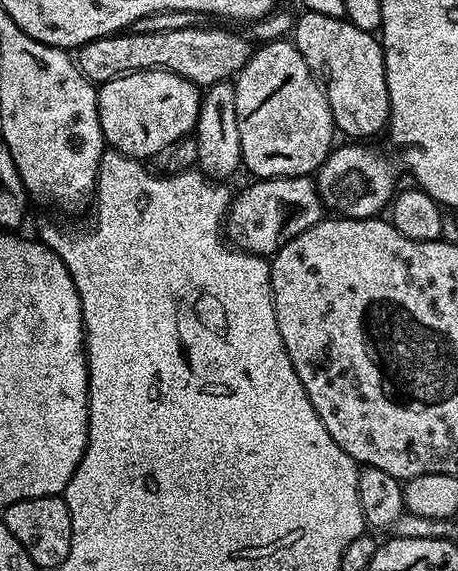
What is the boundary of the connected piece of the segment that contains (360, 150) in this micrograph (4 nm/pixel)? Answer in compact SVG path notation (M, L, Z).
M344 143L341 147L333 148L327 159L320 164L319 169L314 174L316 189L320 192L320 198L325 206L333 214L341 217L351 217L353 219L372 219L383 214L389 208L394 194L397 192L396 177L392 174L392 169L375 153L372 149L367 149L364 143Z

